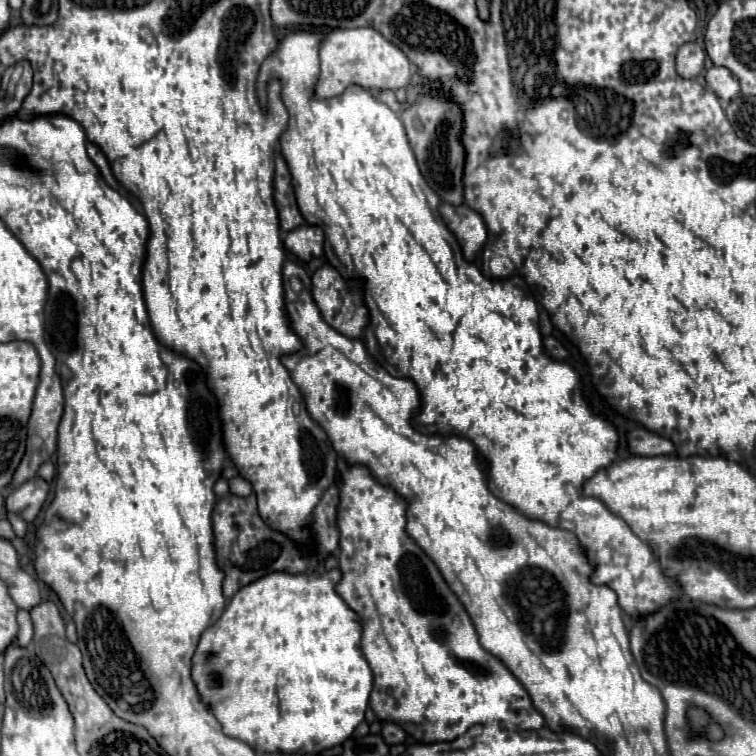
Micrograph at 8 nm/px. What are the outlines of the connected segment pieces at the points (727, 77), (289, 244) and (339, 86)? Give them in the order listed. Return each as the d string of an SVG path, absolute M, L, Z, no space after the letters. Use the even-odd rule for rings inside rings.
M710 66L704 74L706 84L710 90L714 90L722 100L730 102L732 98L738 96L740 84L736 82L736 76L732 76L732 72L724 66Z
M302 224L302 226L290 230L284 236L284 244L302 262L308 262L312 258L322 256L322 252L324 252L324 232L318 226Z
M370 26L330 32L320 48L320 64L322 70L316 84L318 98L338 96L350 84L358 84L370 90L398 90L404 88L412 78L412 62L408 56Z

